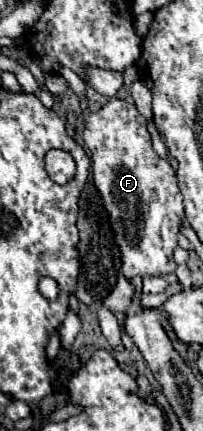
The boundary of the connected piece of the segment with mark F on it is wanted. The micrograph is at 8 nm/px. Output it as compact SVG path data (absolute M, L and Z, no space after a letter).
M112 97L108 101L108 105L104 105L100 111L96 113L86 113L84 115L86 119L86 129L84 129L84 145L88 147L90 151L90 157L92 157L92 171L94 171L94 183L98 185L98 191L102 193L102 203L106 205L106 211L110 213L110 223L114 225L114 235L116 235L116 241L118 241L118 247L122 249L122 275L126 279L132 279L132 277L146 277L146 275L168 275L168 273L174 273L176 271L176 263L174 263L174 249L178 245L178 227L180 223L184 221L184 205L182 205L182 193L178 189L178 183L176 183L176 173L174 169L170 167L168 161L160 159L156 155L156 151L152 149L152 139L150 139L150 133L146 129L146 119L138 113L136 105L134 103L128 103L124 99L118 99L118 97Z

